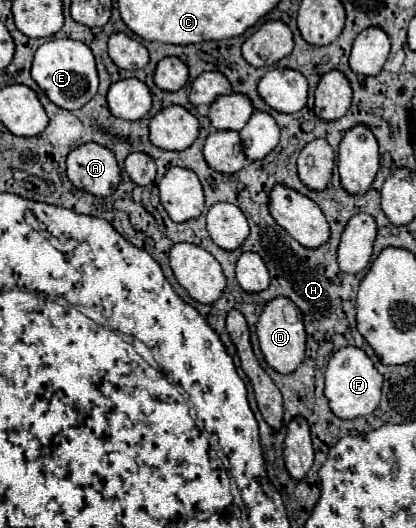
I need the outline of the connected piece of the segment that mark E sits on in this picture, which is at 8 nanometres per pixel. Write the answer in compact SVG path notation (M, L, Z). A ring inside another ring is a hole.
M54 39L54 41L42 43L34 55L30 73L32 73L32 79L38 83L38 87L46 93L46 97L54 105L66 111L80 109L98 91L98 73L96 73L94 55L86 43L76 39Z

